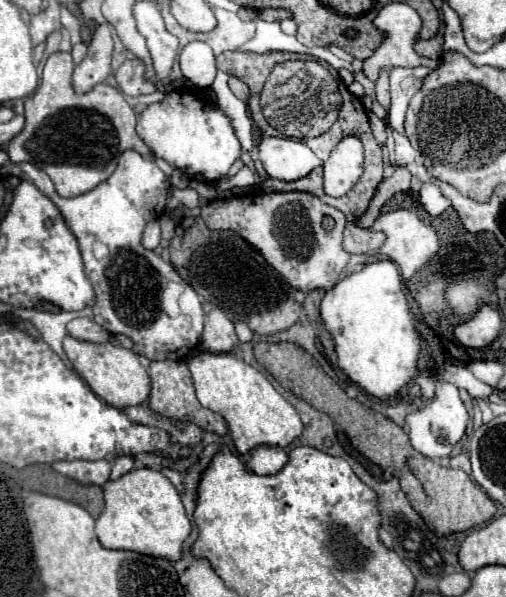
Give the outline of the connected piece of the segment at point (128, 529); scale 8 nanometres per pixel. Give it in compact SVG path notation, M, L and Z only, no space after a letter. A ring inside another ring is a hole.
M138 468L104 484L104 510L96 520L96 534L104 548L132 550L146 556L180 560L182 544L192 532L184 504L172 482L156 470Z

